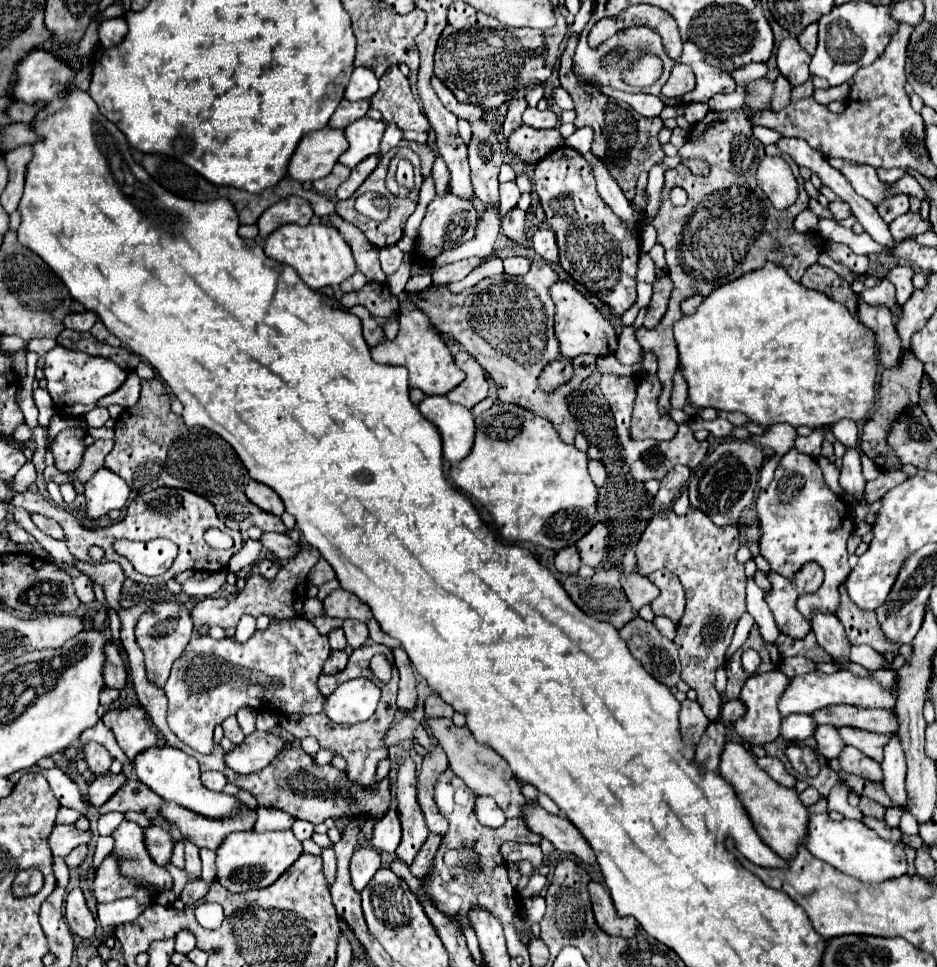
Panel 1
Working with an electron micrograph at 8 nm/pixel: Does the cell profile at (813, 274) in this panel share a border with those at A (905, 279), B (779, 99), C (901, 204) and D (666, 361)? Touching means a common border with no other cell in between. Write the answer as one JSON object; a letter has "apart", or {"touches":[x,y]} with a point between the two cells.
{"A":"apart","B":"apart","C":"apart","D":{"touches":[806,270]}}

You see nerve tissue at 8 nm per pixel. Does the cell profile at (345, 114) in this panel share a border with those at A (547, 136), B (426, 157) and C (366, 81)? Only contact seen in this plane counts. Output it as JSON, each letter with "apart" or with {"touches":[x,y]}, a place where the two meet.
{"A":"apart","B":"apart","C":{"touches":[356,100]}}

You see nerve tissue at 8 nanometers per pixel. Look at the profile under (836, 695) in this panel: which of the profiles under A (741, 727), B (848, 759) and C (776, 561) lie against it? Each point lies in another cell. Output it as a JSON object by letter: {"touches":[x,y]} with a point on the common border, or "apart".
{"A":{"touches":[779,699]},"B":"apart","C":"apart"}

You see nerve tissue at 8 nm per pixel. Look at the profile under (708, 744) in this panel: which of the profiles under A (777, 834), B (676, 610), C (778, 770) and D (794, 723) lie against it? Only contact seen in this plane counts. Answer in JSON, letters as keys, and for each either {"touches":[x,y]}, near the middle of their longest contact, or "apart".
{"A":{"touches":[721,755]},"B":"apart","C":"apart","D":"apart"}

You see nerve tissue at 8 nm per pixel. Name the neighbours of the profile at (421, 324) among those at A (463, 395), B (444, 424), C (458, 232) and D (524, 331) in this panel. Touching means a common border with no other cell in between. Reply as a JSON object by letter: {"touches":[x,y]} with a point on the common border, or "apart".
{"A":{"touches":[462,371]},"B":{"touches":[436,394]},"C":"apart","D":{"touches":[424,313]}}

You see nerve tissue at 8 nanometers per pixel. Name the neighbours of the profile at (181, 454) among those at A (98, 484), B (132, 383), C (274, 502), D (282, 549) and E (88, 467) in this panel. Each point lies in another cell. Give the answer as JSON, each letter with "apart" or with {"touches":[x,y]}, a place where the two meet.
{"A":{"touches":[120,477]},"B":{"touches":[139,396]},"C":{"touches":[256,504]},"D":{"touches":[276,531]},"E":{"touches":[109,453]}}

